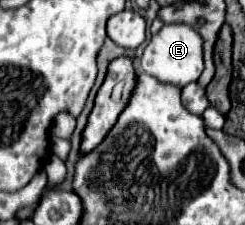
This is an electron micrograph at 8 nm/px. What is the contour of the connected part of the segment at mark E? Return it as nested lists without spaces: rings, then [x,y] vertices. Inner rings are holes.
[[[165,24],[157,34],[151,36],[149,44],[145,46],[141,68],[157,80],[187,86],[203,72],[203,38],[189,24]]]

